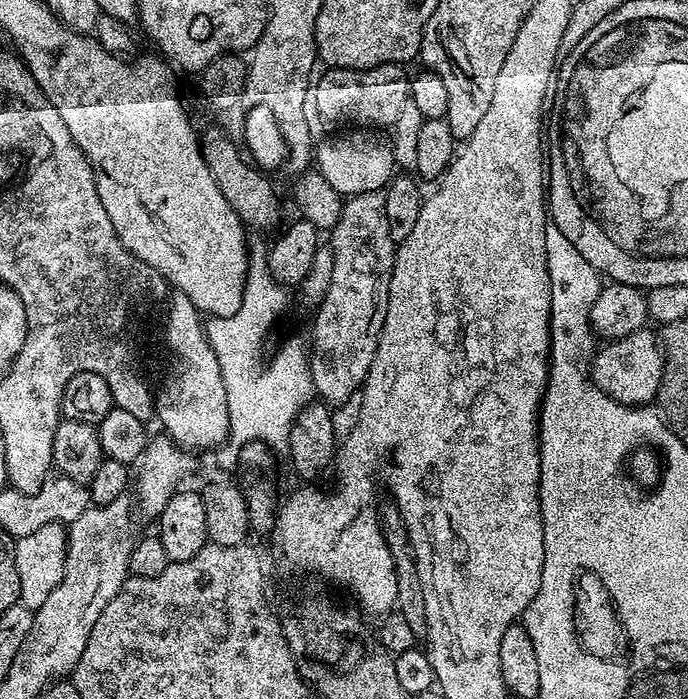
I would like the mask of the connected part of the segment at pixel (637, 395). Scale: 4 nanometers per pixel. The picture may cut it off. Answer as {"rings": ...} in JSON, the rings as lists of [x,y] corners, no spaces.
{"rings":[[[643,328],[620,340],[605,343],[605,348],[593,355],[590,369],[592,383],[619,404],[648,406],[659,397],[660,384],[664,380],[664,353],[661,341],[649,330]]]}

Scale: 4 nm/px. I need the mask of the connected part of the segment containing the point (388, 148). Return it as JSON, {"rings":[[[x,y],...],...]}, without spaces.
{"rings":[[[372,130],[341,132],[344,132],[341,136],[328,136],[321,144],[319,141],[315,145],[314,164],[322,178],[326,178],[326,182],[330,182],[342,198],[387,189],[388,183],[398,172],[391,139]]]}

